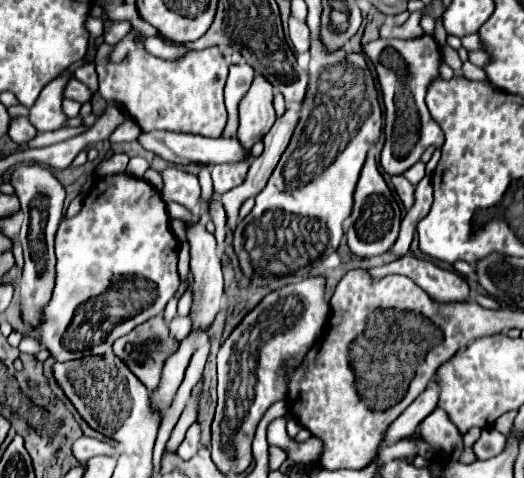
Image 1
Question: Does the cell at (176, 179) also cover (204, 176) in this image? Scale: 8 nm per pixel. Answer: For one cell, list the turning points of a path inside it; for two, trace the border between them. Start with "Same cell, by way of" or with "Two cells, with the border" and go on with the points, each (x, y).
Two cells, with the border (197, 175), (202, 190), (202, 194), (200, 197), (201, 203)

